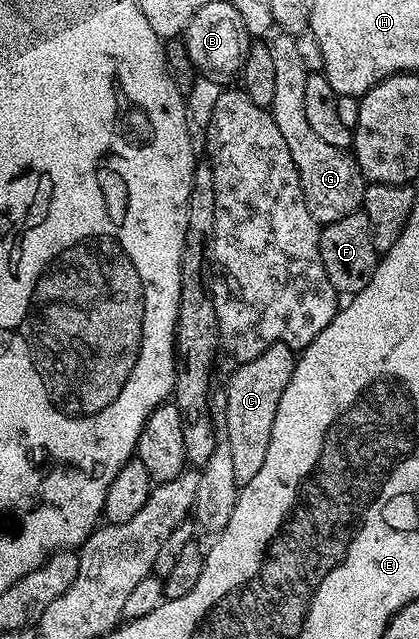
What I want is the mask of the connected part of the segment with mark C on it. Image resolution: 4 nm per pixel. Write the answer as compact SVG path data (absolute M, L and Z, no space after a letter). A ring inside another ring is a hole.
M277 344L267 348L263 356L255 356L255 360L240 363L236 367L237 371L229 378L229 387L224 387L223 393L227 400L224 437L231 448L231 461L238 483L250 482L267 457L267 444L271 444L271 424L275 424L279 399L283 397L293 375L294 361L294 351L288 346Z

